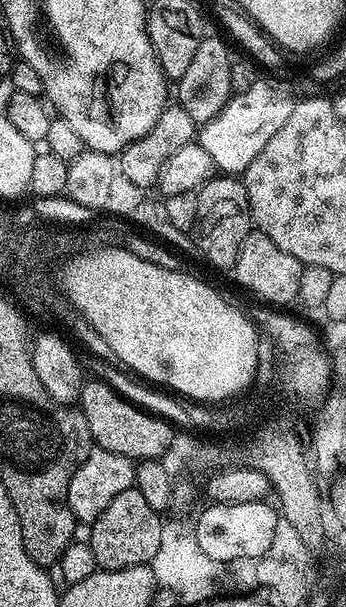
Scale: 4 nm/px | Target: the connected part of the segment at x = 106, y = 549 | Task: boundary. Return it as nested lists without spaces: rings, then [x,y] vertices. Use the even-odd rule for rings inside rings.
[[[134,487],[121,491],[96,521],[90,522],[92,539],[89,542],[96,566],[104,569],[124,569],[138,565],[150,566],[151,560],[157,553],[160,538],[165,534],[164,518],[149,507],[145,495]]]

